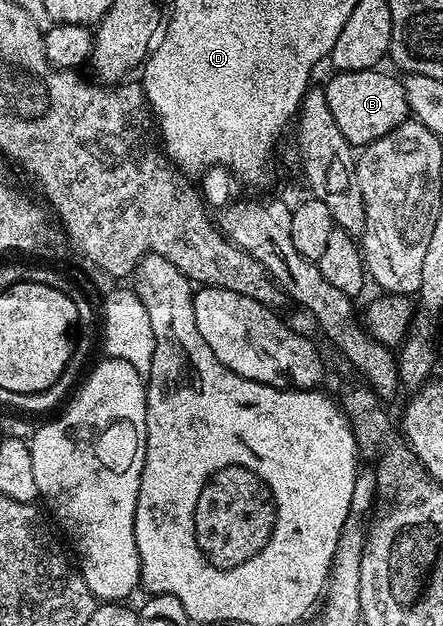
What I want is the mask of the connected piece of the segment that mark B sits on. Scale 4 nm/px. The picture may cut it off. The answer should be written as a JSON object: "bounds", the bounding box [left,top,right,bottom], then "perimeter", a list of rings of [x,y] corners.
{"bounds":[324,69,410,149],"perimeter":[[[383,69],[368,71],[340,71],[331,74],[331,79],[324,84],[328,97],[328,109],[340,125],[340,133],[355,148],[361,149],[366,144],[392,133],[410,115],[408,97],[404,97],[402,79],[397,74],[389,75]]]}

